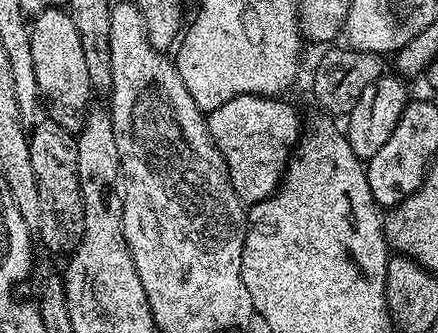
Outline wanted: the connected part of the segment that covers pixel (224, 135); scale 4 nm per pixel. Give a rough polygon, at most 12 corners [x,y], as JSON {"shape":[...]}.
{"shape":[[235,96],[206,119],[251,206],[284,179],[302,135],[284,98]]}

